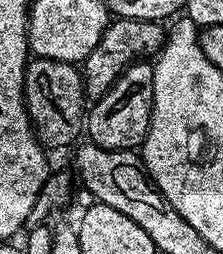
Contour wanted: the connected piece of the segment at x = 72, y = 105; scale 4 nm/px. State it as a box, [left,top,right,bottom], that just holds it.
[24,59,86,149]

